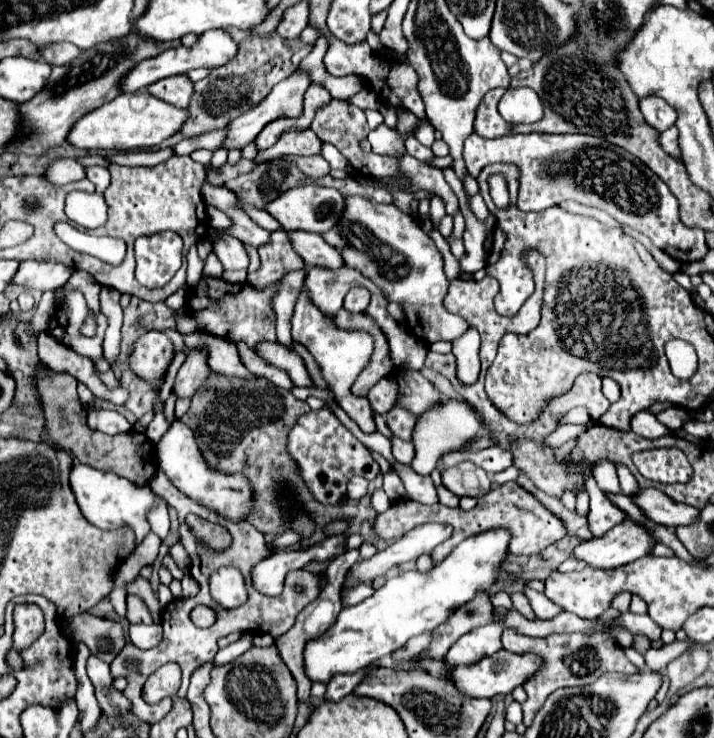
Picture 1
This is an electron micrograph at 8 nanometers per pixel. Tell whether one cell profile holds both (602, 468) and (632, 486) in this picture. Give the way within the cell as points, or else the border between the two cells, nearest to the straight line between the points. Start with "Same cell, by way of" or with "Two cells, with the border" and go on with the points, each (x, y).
Two cells, with the border (615, 464), (616, 473), (618, 474), (618, 479), (620, 482), (621, 493)

